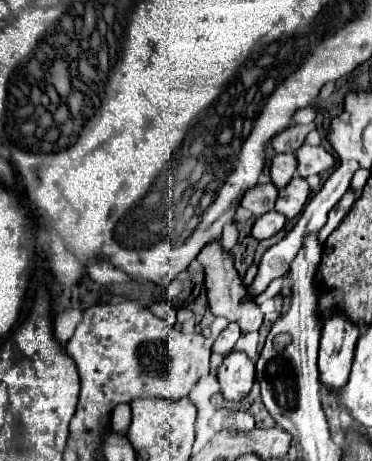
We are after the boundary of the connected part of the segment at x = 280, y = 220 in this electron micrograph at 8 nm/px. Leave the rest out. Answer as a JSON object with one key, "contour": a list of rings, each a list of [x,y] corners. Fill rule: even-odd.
{"contour":[[[269,211],[269,213],[255,219],[253,237],[259,239],[259,241],[267,239],[267,237],[275,235],[283,225],[285,225],[285,217],[281,213],[277,213],[277,211]]]}

